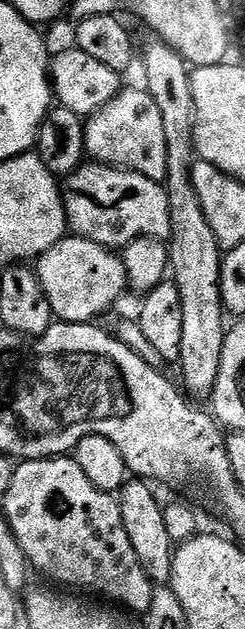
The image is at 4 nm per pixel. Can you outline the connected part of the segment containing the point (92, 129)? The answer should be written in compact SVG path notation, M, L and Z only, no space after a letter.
M125 87L115 98L110 102L106 102L106 106L102 106L102 110L98 110L94 115L87 117L84 126L84 150L85 153L95 163L108 164L112 168L124 168L127 172L137 172L142 174L146 178L151 180L159 180L161 182L168 179L168 155L166 154L166 129L162 126L162 113L158 110L158 102L154 102L154 98L143 87L140 88L128 88Z

